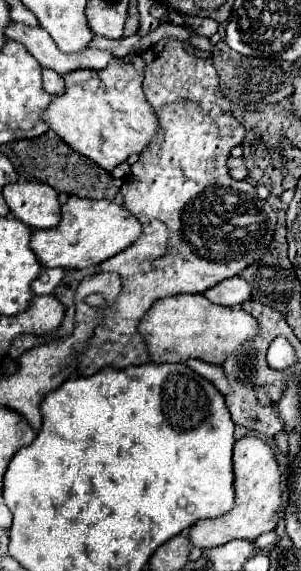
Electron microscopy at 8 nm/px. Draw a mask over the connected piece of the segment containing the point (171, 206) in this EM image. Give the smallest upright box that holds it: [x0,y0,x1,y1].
[63,39,277,375]

